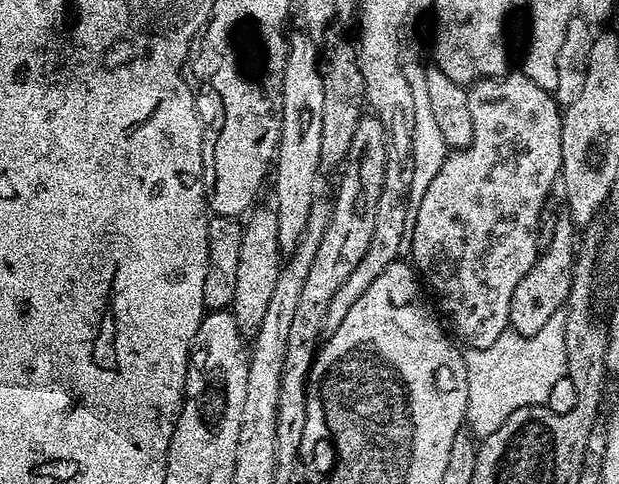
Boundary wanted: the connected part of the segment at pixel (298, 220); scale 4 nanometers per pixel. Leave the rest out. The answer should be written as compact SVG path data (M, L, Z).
M298 29L287 43L287 60L283 63L281 75L281 94L283 96L283 116L281 117L281 137L279 149L273 160L273 179L275 175L275 203L277 213L277 241L279 250L289 253L305 229L311 204L317 198L315 182L323 167L321 161L321 112L325 98L325 85L321 70L319 47L310 39L308 32Z

